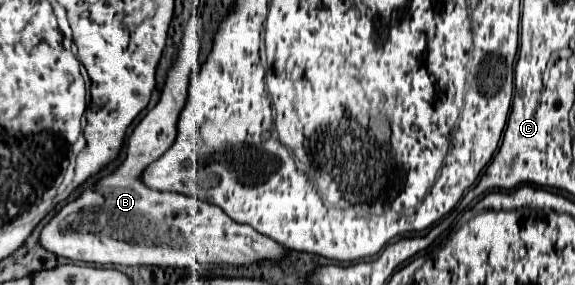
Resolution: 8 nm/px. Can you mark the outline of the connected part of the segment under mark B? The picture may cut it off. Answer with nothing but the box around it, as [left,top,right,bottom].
[39,30,285,268]

